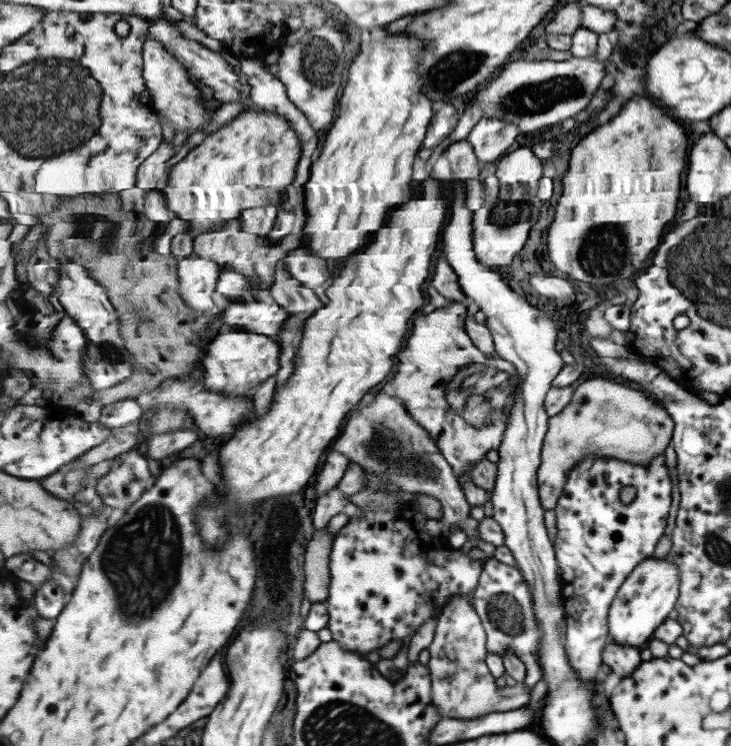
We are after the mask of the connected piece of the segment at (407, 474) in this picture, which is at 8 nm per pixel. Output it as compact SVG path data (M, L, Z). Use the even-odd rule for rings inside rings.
M379 390L370 403L346 422L343 436L339 436L335 450L341 450L351 462L359 463L373 474L391 480L395 488L439 499L444 508L443 519L427 521L427 530L435 537L448 539L449 532L455 526L461 528L469 538L479 534L479 521L471 518L472 506L453 471L454 466L445 458L441 447L437 445L437 439L431 437L429 431L413 419L408 408L397 398Z

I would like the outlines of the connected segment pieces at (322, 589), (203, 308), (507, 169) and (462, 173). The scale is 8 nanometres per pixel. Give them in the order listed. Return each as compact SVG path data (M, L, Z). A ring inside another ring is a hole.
M326 527L325 529L317 529L307 548L305 564L306 582L304 590L306 599L308 599L311 604L326 603L330 598L330 589L332 588L331 552L334 550L334 540L336 536L337 533L332 534Z
M197 254L180 259L178 263L179 291L203 319L207 310L214 310L211 296L218 287L221 273L217 262L199 258Z
M518 148L503 157L495 165L495 175L499 184L511 186L523 184L536 193L539 180L543 176L544 162L533 151L533 148Z
M468 139L453 142L442 153L454 166L452 178L470 181L479 178L480 159Z

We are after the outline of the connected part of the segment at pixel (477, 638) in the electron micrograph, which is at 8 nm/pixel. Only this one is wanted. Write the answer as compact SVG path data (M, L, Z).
M453 596L439 616L434 642L428 648L433 703L444 717L475 719L493 712L519 710L530 705L533 687L517 682L515 688L499 688L486 658L488 635L474 606L474 596Z

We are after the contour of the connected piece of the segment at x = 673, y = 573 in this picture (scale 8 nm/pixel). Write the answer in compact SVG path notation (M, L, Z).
M647 558L642 561L619 590L614 605L611 605L610 640L621 646L645 644L674 608L680 585L678 567L669 558Z

